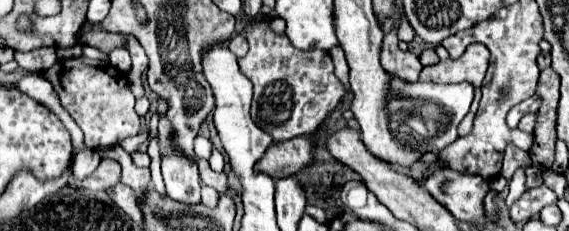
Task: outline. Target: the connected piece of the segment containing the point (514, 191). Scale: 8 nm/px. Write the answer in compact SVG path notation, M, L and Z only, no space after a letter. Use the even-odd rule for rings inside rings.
M513 180L513 186L509 186L509 194L505 198L505 206L509 208L523 192L525 192L525 182L523 180Z

